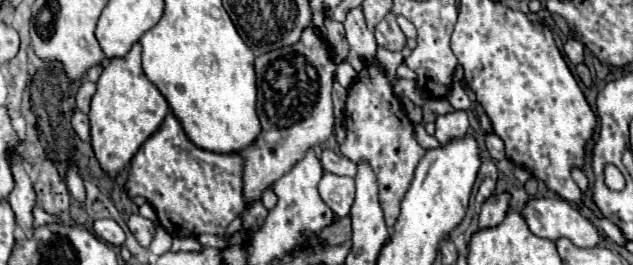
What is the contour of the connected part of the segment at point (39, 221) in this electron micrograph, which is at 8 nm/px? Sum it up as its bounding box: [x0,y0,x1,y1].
[32,206,60,228]

